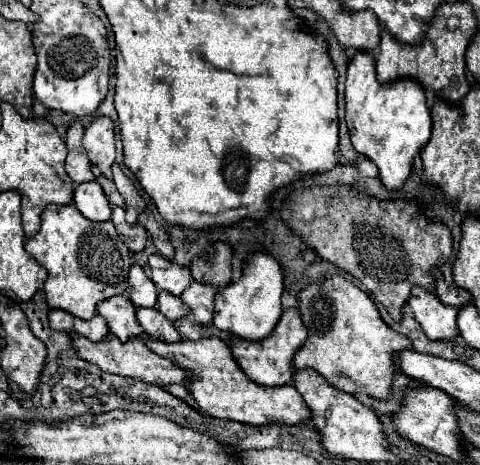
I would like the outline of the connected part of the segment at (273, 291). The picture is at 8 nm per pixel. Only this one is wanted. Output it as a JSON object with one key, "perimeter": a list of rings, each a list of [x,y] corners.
{"perimeter":[[[256,252],[250,264],[244,268],[242,278],[234,284],[228,284],[228,288],[220,288],[216,292],[214,326],[242,340],[260,342],[268,338],[282,316],[282,306],[280,306],[280,296],[284,292],[282,280],[284,278],[282,278],[280,264],[270,254]]]}

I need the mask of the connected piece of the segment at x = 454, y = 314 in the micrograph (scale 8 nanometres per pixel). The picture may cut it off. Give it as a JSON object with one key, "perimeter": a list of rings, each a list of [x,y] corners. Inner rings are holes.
{"perimeter":[[[412,288],[408,300],[414,318],[420,322],[422,330],[430,340],[456,340],[458,338],[458,310],[444,306],[436,294],[426,292],[424,288]]]}

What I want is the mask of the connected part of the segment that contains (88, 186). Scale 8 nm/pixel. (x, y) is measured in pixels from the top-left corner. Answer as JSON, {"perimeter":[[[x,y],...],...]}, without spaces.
{"perimeter":[[[94,180],[76,186],[74,206],[88,220],[94,220],[94,222],[106,222],[112,216],[112,206],[108,204],[108,198],[104,196],[104,190],[100,188],[100,184],[96,184]]]}

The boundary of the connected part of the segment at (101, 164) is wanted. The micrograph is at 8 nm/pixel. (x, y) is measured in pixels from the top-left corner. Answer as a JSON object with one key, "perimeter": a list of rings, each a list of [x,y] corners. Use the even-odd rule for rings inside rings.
{"perimeter":[[[106,116],[94,118],[84,132],[84,148],[92,164],[100,168],[106,178],[112,178],[112,164],[114,164],[114,122]]]}

